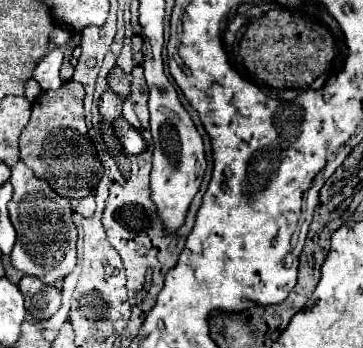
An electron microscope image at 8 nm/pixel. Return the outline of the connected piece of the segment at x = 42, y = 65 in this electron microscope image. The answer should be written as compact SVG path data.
M55 47L49 55L45 55L37 67L33 69L33 79L43 87L43 89L57 89L63 85L59 79L59 69L63 63L63 49Z

